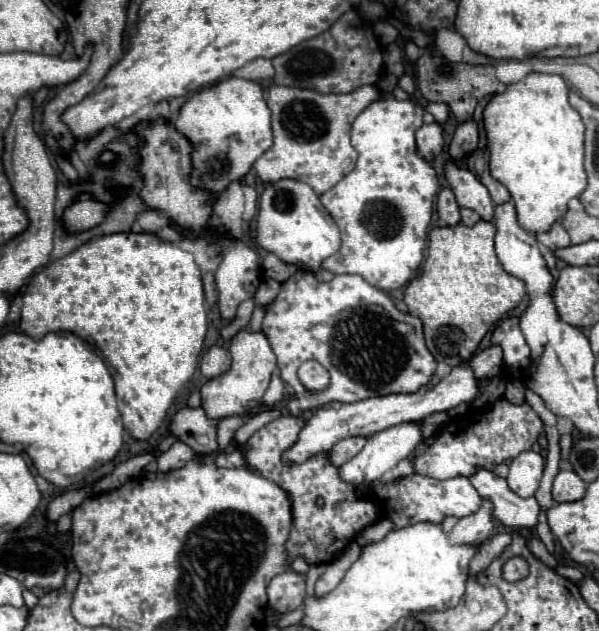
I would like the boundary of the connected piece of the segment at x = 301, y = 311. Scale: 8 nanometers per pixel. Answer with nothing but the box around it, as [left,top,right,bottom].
[262,270,436,416]

